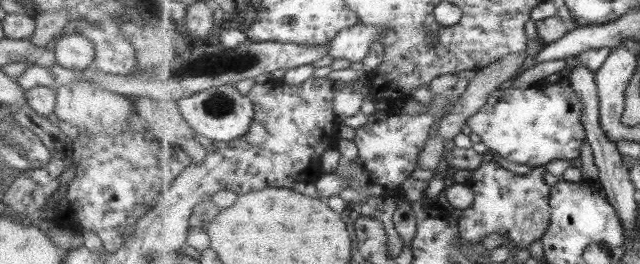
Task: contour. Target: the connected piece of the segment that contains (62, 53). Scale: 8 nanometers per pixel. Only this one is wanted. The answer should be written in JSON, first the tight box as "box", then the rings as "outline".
{"box":[50,33,95,70],"outline":[[[80,33],[56,38],[50,47],[55,62],[69,69],[84,70],[92,64],[95,57],[94,45]]]}

